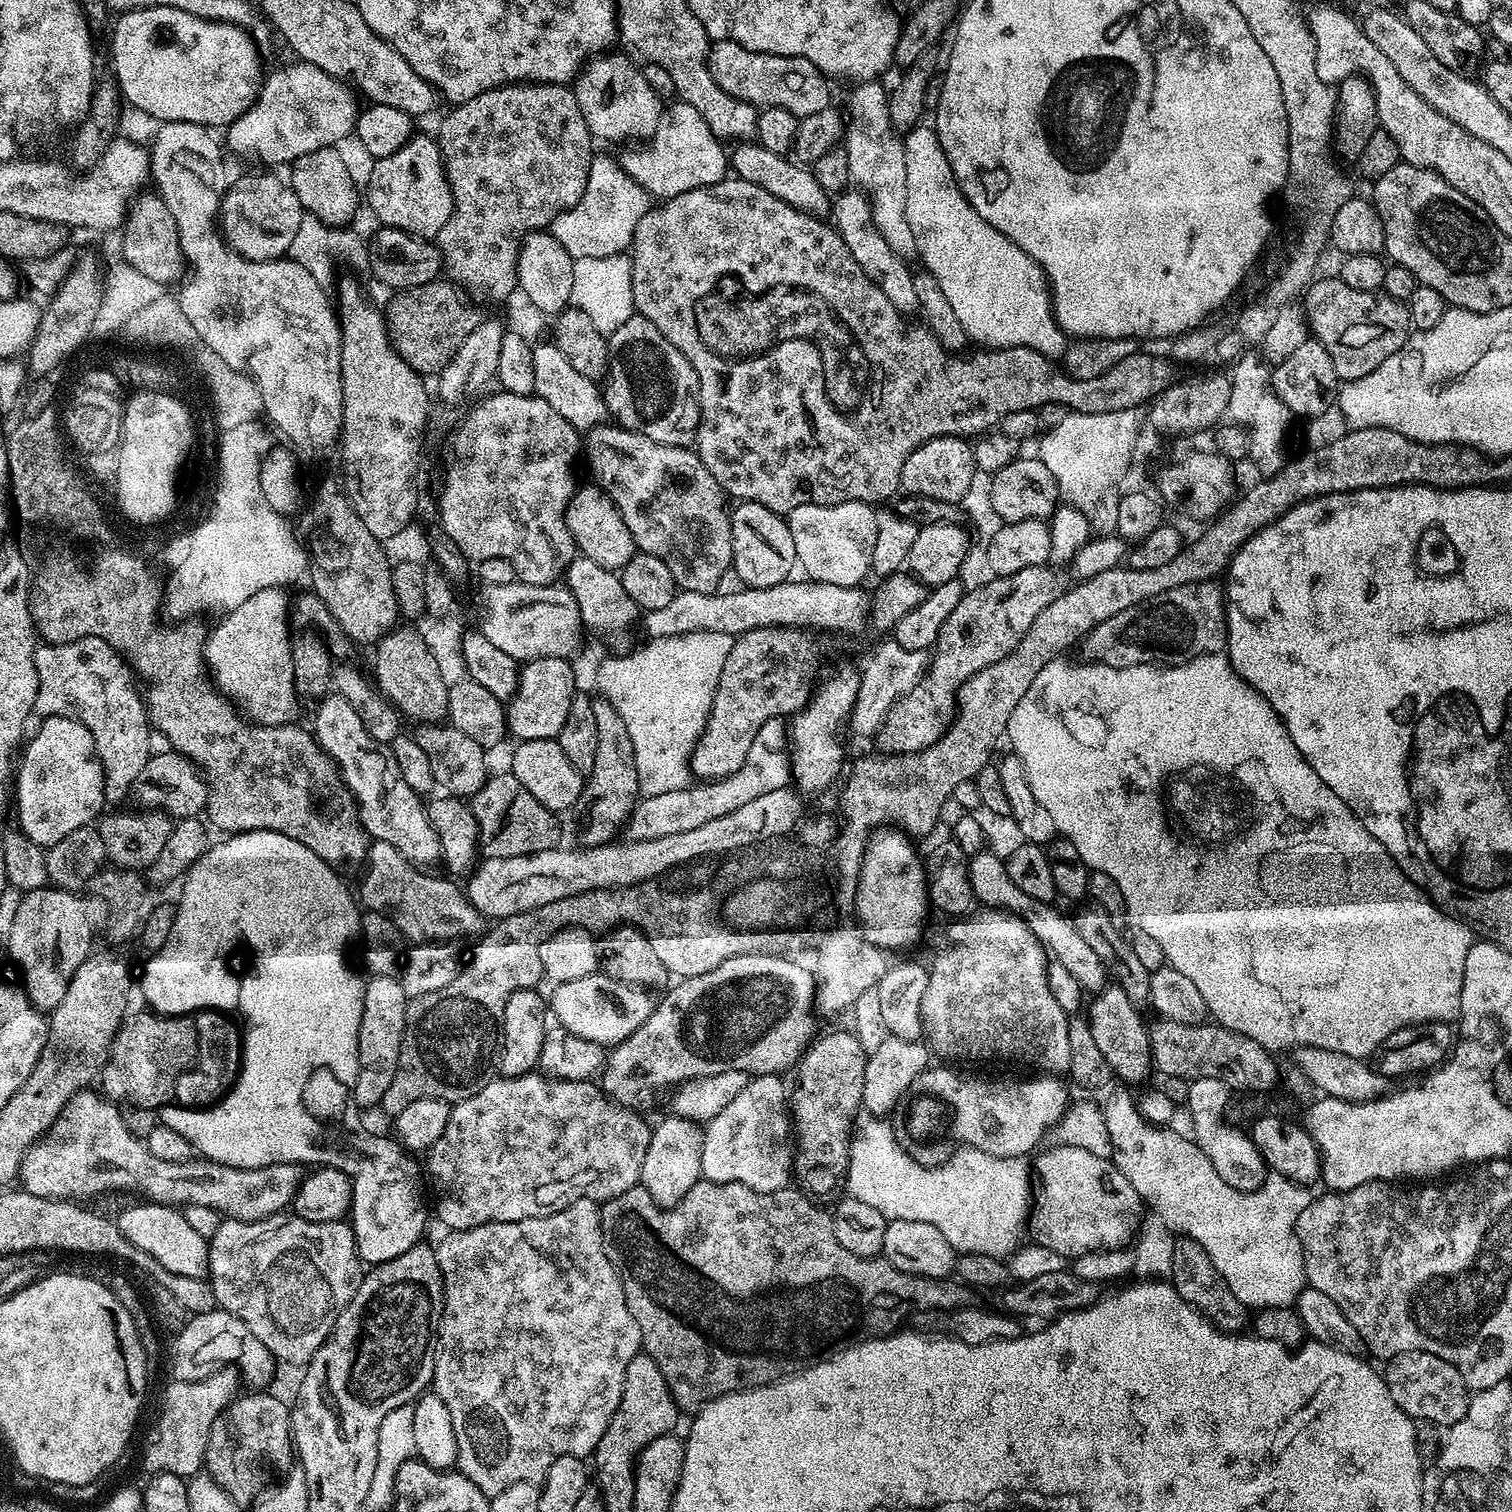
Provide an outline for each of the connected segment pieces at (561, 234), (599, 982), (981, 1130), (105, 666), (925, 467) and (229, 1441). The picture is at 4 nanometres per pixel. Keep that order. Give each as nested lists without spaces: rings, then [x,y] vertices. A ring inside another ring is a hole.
[[[593,155],[584,193],[572,208],[555,216],[550,233],[562,244],[574,261],[608,258],[610,254],[627,253],[632,246],[634,230],[650,207],[648,191],[620,169],[619,163],[608,156]]]
[[[598,970],[589,976],[582,978],[573,978],[570,982],[562,982],[555,985],[551,989],[552,1000],[550,996],[550,1016],[552,1016],[557,1025],[564,1027],[572,1034],[576,1034],[579,1038],[584,1038],[588,1042],[598,1042],[605,1046],[615,1046],[621,1044],[626,1038],[630,1038],[630,1034],[634,1034],[634,1030],[638,1030],[638,1026],[642,1026],[642,1022],[646,1022],[646,1018],[650,1018],[654,1007],[654,996],[652,996],[647,987],[638,984],[627,984],[621,980],[615,980],[604,975],[603,971]]]
[[[932,1066],[927,1070],[920,1072],[918,1078],[914,1078],[914,1082],[910,1082],[910,1086],[902,1094],[899,1102],[896,1103],[896,1107],[893,1108],[890,1113],[892,1133],[897,1142],[899,1142],[900,1148],[914,1163],[921,1164],[924,1168],[936,1168],[940,1164],[944,1164],[952,1157],[952,1153],[955,1152],[960,1145],[969,1148],[977,1148],[991,1156],[1024,1156],[1025,1154],[1028,1154],[1028,1151],[1030,1151],[1040,1139],[1043,1138],[1044,1131],[1046,1131],[1047,1128],[1049,1131],[1049,1129],[1056,1125],[1070,1107],[1070,1099],[1068,1100],[1069,1085],[1067,1083],[1064,1085],[1063,1082],[1060,1081],[1063,1079],[1057,1078],[1052,1074],[1036,1074],[1033,1075],[1033,1080],[983,1080],[980,1076],[959,1076],[958,1073],[951,1072],[951,1070],[956,1070],[953,1070],[948,1066],[940,1067],[944,1068],[935,1068],[935,1066]]]
[[[87,636],[61,644],[41,643],[32,658],[38,674],[35,715],[70,716],[90,730],[96,758],[104,769],[105,801],[119,805],[116,803],[131,793],[150,755],[148,714],[141,697],[139,700],[131,688],[132,676],[125,657],[102,638]]]
[[[935,436],[930,442],[918,446],[902,466],[900,488],[910,496],[925,496],[959,505],[972,488],[972,479],[977,479],[976,463],[972,444],[963,436]]]
[[[252,1390],[247,1394],[249,1396],[241,1395],[239,1398],[233,1399],[232,1403],[224,1408],[218,1418],[214,1420],[204,1455],[207,1475],[212,1476],[242,1508],[251,1505],[259,1492],[267,1487],[269,1483],[268,1472],[285,1473],[291,1469],[294,1462],[291,1409],[287,1402],[285,1404],[276,1396],[264,1396],[268,1394],[260,1390]]]

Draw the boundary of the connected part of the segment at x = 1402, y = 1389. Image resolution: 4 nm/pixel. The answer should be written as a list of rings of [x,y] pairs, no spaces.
[[[1404,1351],[1387,1361],[1385,1368],[1383,1378],[1390,1396],[1398,1408],[1413,1420],[1426,1418],[1442,1428],[1449,1428],[1465,1417],[1471,1395],[1461,1372],[1445,1359],[1426,1351]]]

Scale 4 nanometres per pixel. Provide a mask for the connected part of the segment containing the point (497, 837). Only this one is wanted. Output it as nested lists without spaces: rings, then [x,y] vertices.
[[[511,770],[489,775],[470,797],[470,807],[476,819],[478,852],[484,858],[514,858],[557,847],[554,813],[542,806]]]

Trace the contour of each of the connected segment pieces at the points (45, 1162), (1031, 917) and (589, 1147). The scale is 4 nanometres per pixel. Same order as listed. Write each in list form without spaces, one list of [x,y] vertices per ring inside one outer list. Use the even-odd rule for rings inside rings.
[[[92,1091],[74,1093],[51,1128],[33,1144],[30,1158],[20,1165],[18,1175],[24,1191],[46,1199],[68,1200],[133,1188],[153,1204],[210,1206],[221,1217],[241,1222],[263,1222],[283,1213],[296,1197],[301,1165],[235,1168],[203,1158],[166,1162],[150,1154],[143,1139],[132,1135],[123,1122],[123,1111],[113,1101]]]
[[[983,850],[973,855],[966,865],[968,884],[972,888],[973,897],[983,907],[1000,908],[1004,912],[1011,912],[1013,916],[1023,918],[1031,926],[1032,933],[1040,939],[1041,944],[1050,953],[1051,959],[1066,966],[1085,993],[1095,994],[1105,987],[1104,964],[1098,958],[1098,954],[1094,954],[1094,950],[1090,950],[1088,943],[1078,934],[1071,915],[1063,916],[1056,909],[1055,903],[1043,904],[1030,898],[1030,894],[1022,894],[1022,890],[1018,890],[1018,886],[1014,886],[1014,882],[1010,882],[1004,869],[1004,860],[989,850]]]
[[[533,1070],[524,1075],[524,1082],[518,1082],[518,1092],[508,1100],[506,1120],[466,1122],[466,1130],[444,1129],[442,1136],[428,1147],[426,1176],[432,1179],[430,1196],[436,1199],[436,1216],[445,1229],[457,1232],[490,1222],[549,1216],[561,1202],[603,1202],[640,1184],[642,1158],[646,1158],[653,1125],[647,1124],[637,1109],[624,1108],[608,1099],[591,1079],[555,1080]]]

